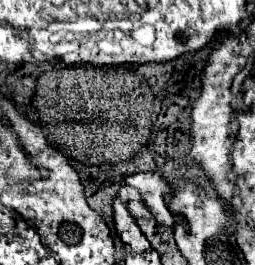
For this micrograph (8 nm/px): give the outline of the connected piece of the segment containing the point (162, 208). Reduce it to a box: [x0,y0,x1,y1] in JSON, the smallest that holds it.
[125,172,177,226]

